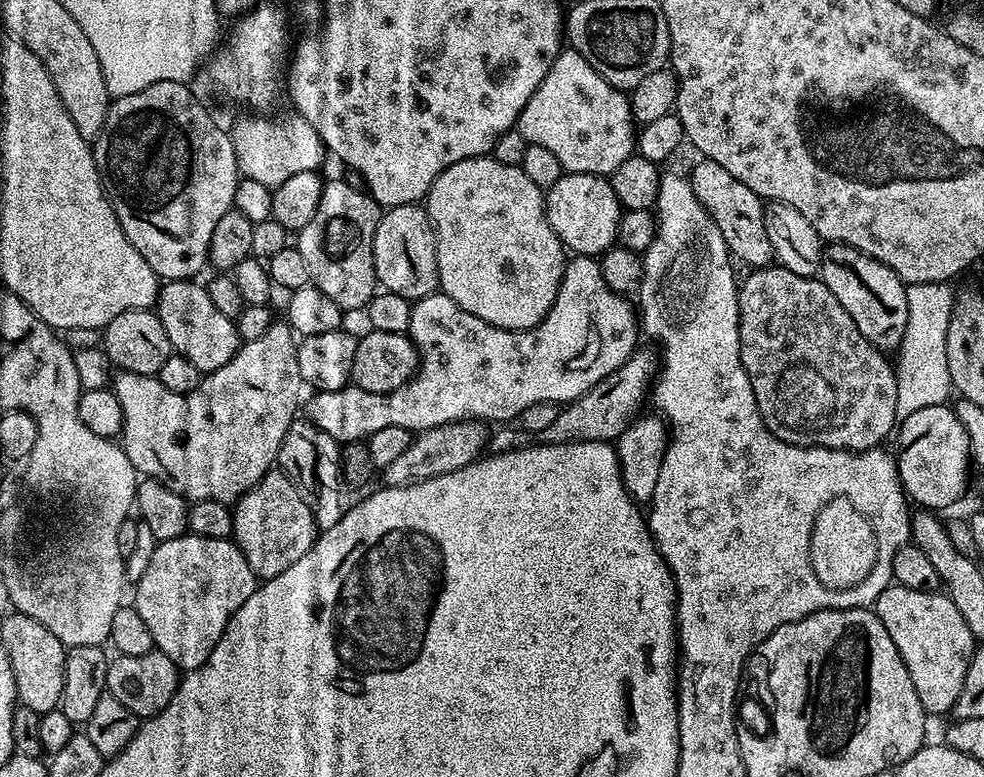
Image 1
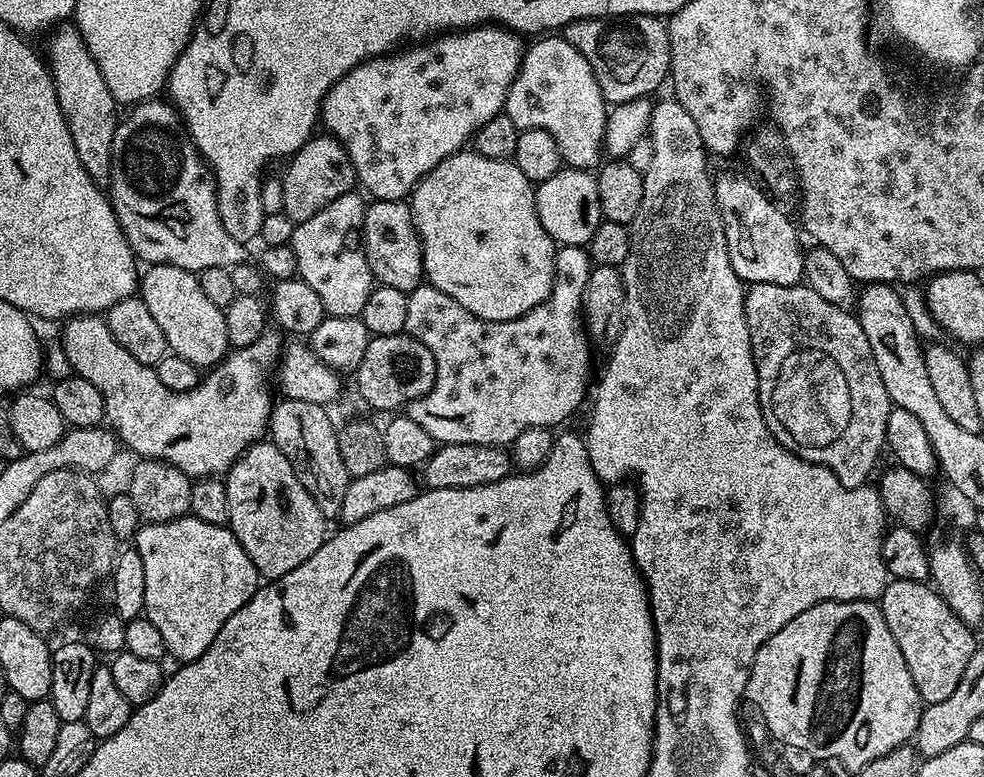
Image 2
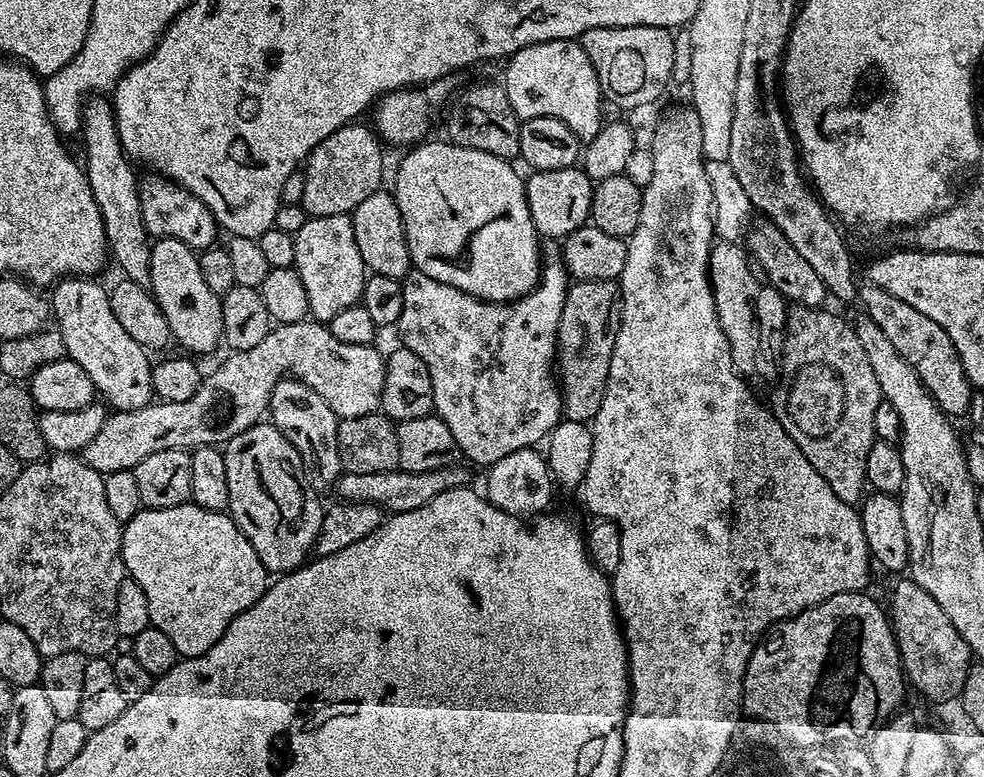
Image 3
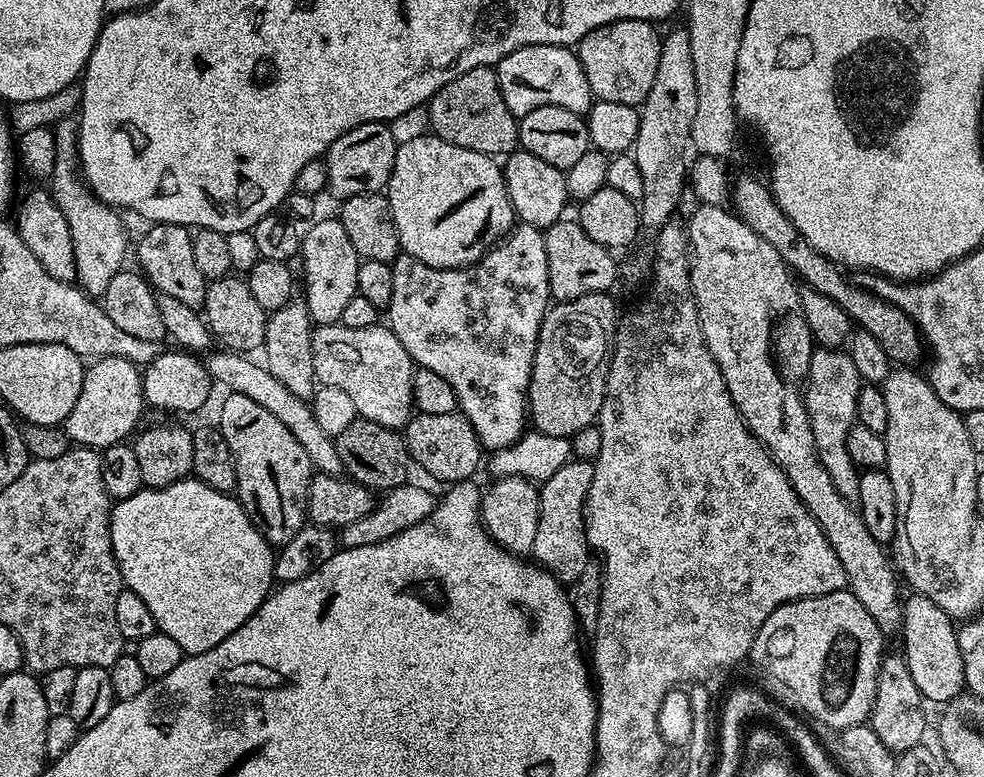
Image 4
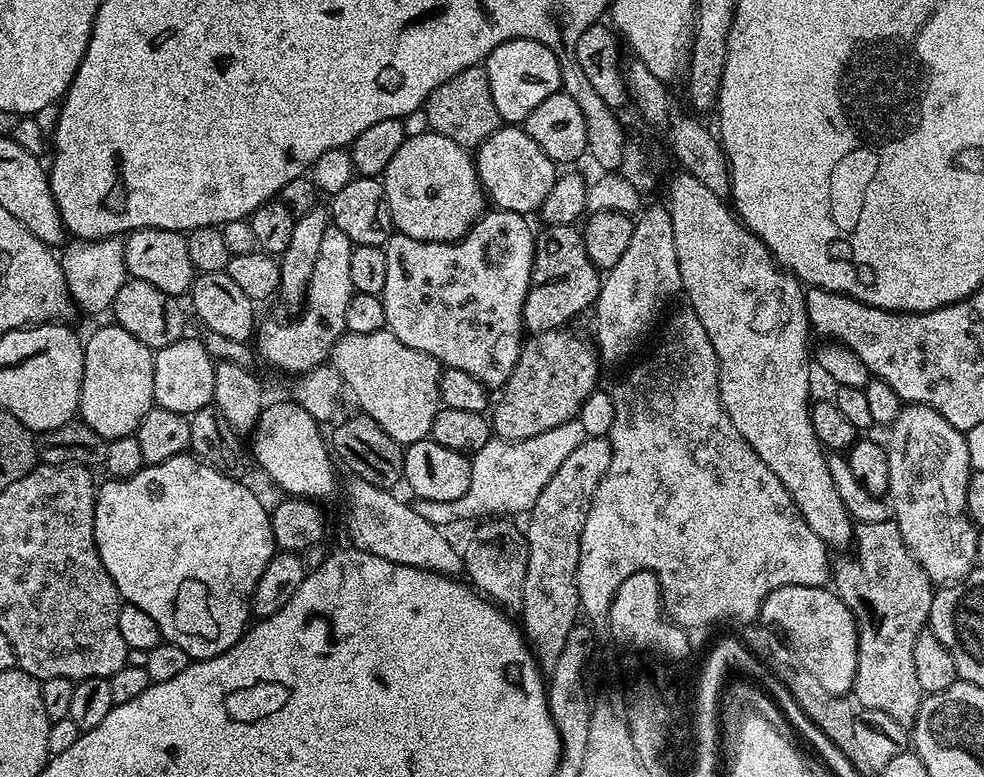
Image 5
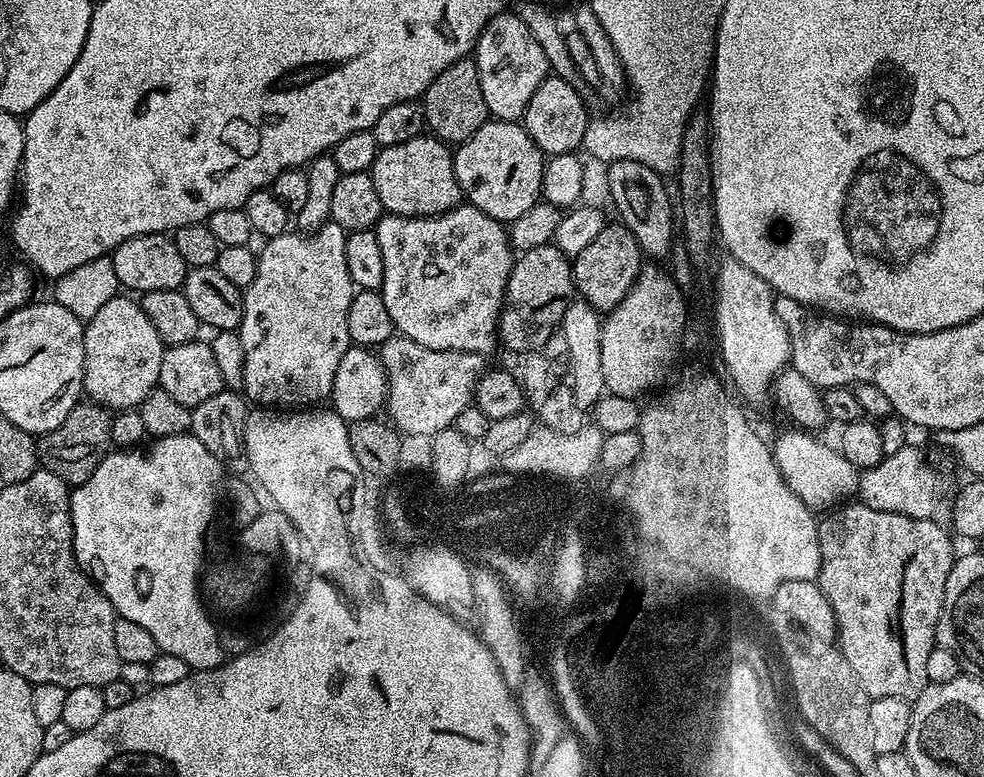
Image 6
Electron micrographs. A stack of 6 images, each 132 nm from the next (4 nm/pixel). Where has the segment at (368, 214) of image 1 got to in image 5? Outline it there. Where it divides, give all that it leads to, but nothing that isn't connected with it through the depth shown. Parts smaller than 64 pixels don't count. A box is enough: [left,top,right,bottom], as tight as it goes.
[258,226,354,374]

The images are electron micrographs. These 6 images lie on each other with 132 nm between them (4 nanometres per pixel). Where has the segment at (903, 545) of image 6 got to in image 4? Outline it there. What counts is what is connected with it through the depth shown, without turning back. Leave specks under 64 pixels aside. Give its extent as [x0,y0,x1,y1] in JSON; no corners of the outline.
[870,655,928,754]

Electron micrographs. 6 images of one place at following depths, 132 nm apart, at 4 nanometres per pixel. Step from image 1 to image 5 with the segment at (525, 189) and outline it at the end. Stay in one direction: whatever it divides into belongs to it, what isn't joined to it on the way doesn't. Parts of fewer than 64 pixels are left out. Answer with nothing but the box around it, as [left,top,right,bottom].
[382,131,486,244]

